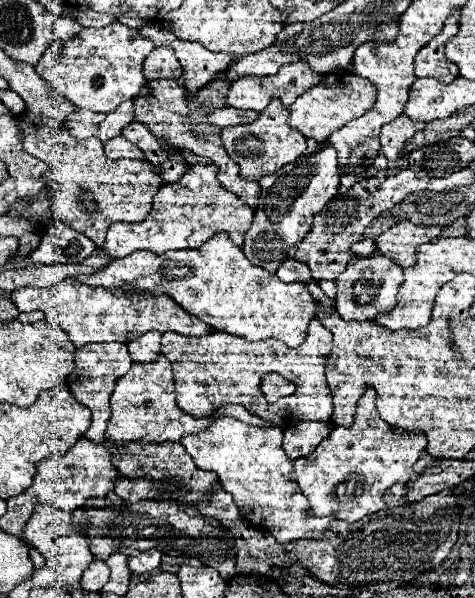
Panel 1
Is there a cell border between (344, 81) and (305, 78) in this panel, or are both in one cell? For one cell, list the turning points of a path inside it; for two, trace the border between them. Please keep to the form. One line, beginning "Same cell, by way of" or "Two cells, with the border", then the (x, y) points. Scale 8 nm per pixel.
Two cells, with the border (288, 107), (303, 92), (323, 82), (325, 80), (324, 75)

